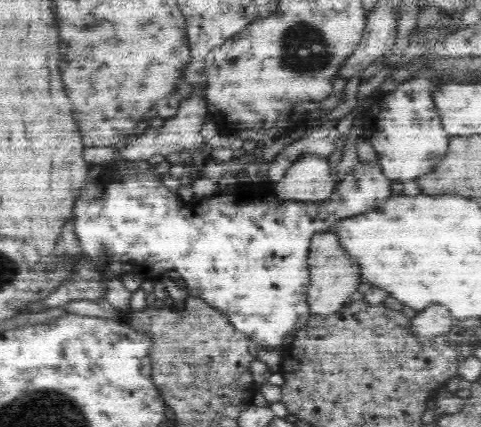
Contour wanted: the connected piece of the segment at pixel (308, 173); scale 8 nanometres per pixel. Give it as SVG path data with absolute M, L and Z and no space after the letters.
M302 154L288 168L286 175L273 183L273 193L288 201L323 202L334 194L336 185L327 158Z

